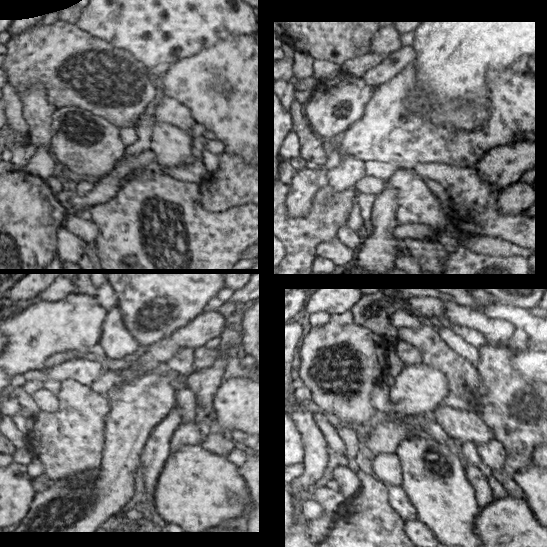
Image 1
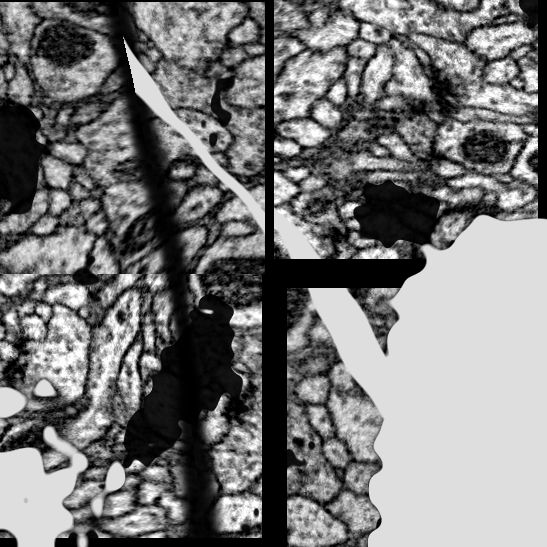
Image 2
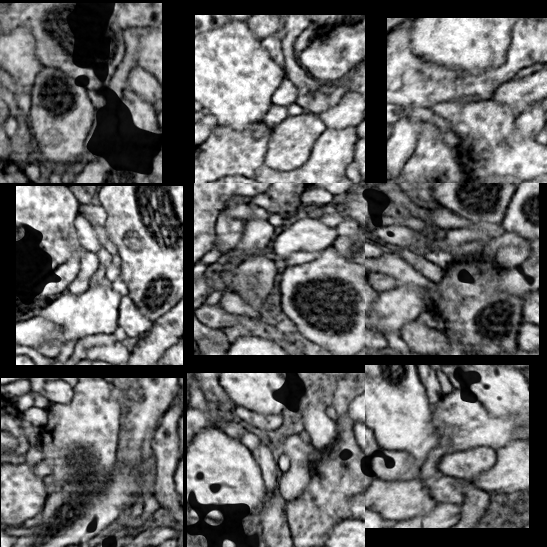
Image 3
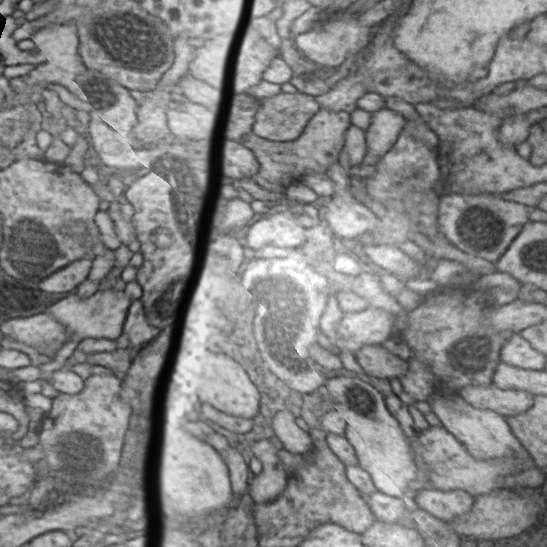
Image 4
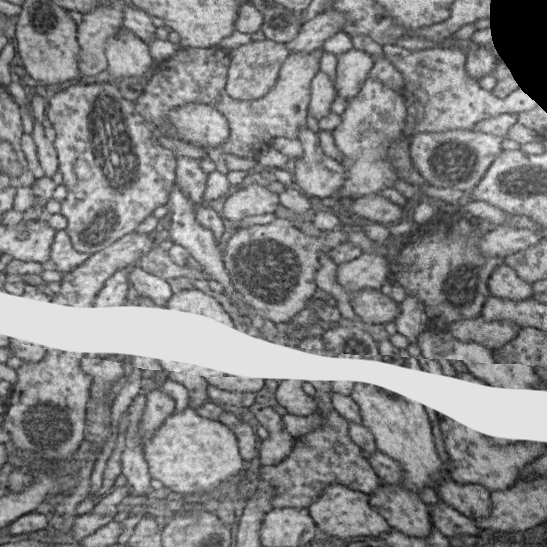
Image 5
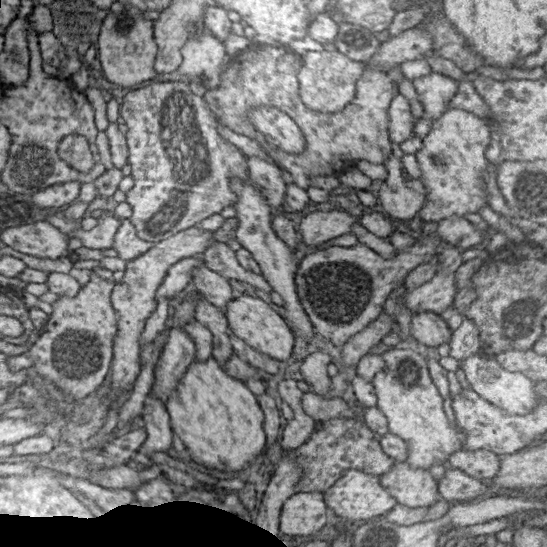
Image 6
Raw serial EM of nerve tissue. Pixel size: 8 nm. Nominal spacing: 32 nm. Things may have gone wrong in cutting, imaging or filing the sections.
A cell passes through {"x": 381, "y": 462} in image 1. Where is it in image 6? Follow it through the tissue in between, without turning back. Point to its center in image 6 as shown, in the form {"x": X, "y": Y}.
{"x": 367, "y": 368}

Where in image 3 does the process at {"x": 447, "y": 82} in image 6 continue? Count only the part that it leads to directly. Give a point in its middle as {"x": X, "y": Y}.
{"x": 399, "y": 148}

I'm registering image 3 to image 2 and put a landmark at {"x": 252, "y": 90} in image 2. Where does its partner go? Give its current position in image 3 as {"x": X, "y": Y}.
{"x": 289, "y": 150}

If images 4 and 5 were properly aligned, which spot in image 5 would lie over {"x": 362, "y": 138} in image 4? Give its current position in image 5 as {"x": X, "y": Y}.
{"x": 329, "y": 85}

